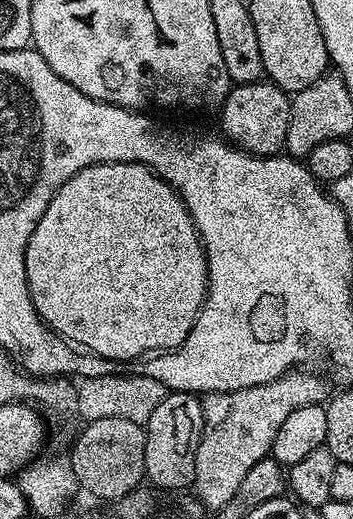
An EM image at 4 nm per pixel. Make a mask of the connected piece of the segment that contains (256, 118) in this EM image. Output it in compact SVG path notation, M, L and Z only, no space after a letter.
M269 81L231 86L228 97L220 108L223 131L221 134L233 146L242 148L250 155L283 154L288 137L291 102L291 96L287 92Z

